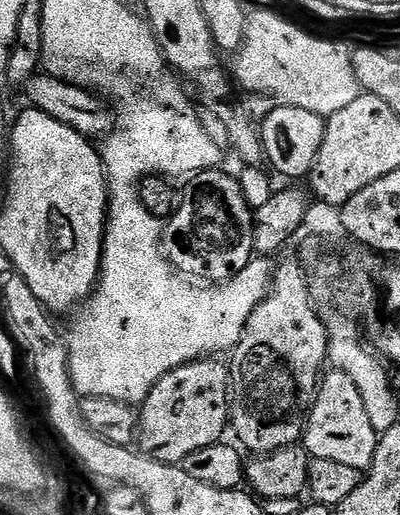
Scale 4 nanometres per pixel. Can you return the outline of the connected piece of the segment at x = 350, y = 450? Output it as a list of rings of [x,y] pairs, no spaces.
[[[330,370],[321,377],[318,393],[314,396],[314,405],[306,422],[304,447],[313,458],[332,458],[332,462],[344,462],[359,470],[369,469],[376,454],[379,433],[364,410],[364,398],[356,390],[356,382],[348,374]]]

